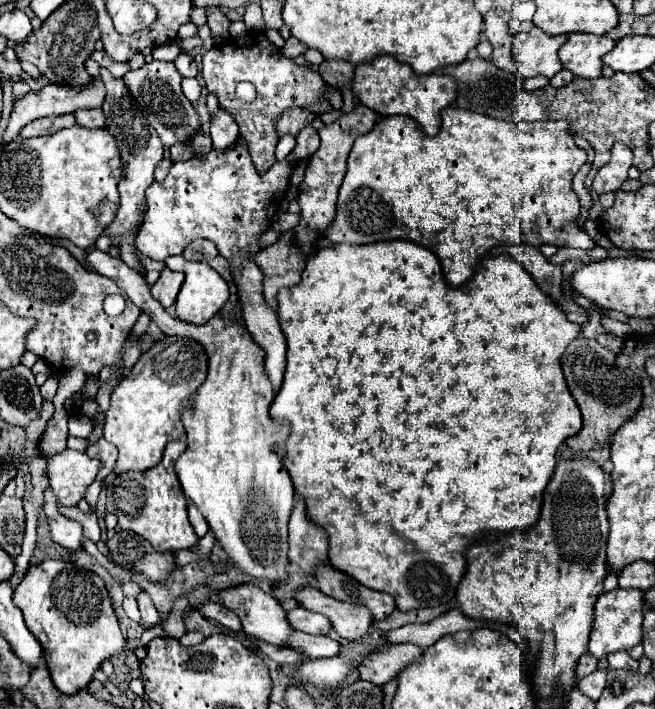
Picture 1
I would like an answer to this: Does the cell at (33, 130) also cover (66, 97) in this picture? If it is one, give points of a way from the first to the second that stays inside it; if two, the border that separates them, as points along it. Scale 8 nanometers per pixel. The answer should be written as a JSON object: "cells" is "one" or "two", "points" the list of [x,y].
{"cells":"two","points":[[19,137],[19,133],[22,131],[22,128],[30,124],[30,122],[39,120],[40,118],[63,116],[64,114],[74,113]]}

